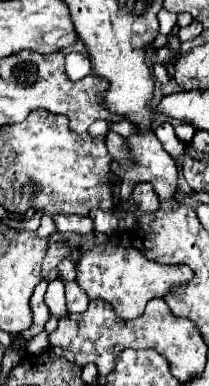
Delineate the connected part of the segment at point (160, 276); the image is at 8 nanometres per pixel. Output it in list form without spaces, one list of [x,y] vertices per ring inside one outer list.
[[[114,233],[108,243],[84,251],[76,263],[76,271],[76,283],[86,295],[90,299],[106,299],[122,319],[140,317],[150,299],[164,297],[170,287],[186,283],[192,277],[192,269],[186,265],[160,265],[142,257],[136,247],[128,245],[126,233]]]

